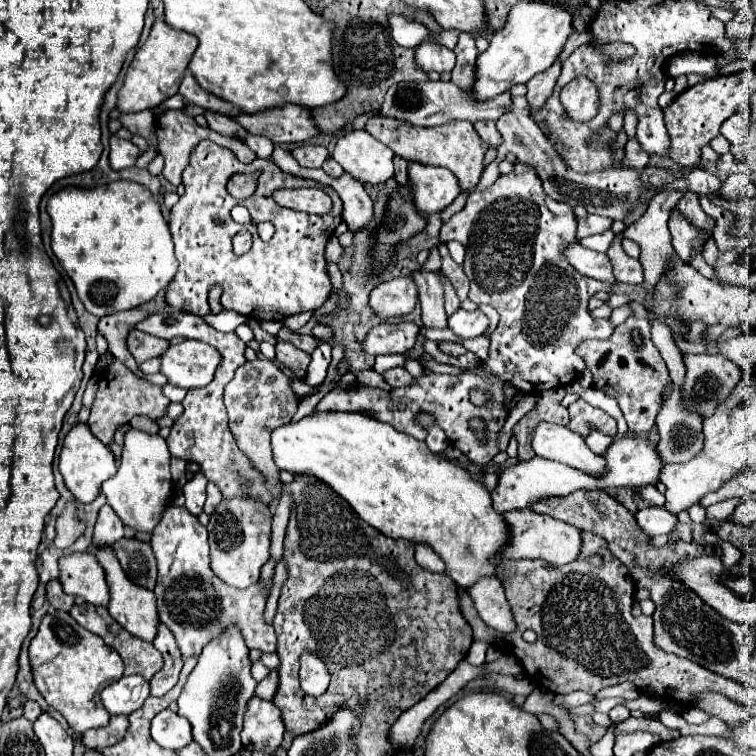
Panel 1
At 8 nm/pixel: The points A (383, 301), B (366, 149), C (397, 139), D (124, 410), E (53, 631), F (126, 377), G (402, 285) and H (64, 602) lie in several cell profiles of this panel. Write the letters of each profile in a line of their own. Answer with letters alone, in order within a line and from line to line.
A G
B
C
D F
E
H

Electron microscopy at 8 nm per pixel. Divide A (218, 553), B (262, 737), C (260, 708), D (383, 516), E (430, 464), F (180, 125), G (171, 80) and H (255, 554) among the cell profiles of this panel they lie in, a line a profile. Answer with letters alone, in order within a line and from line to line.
A H
B C
D E
F
G

